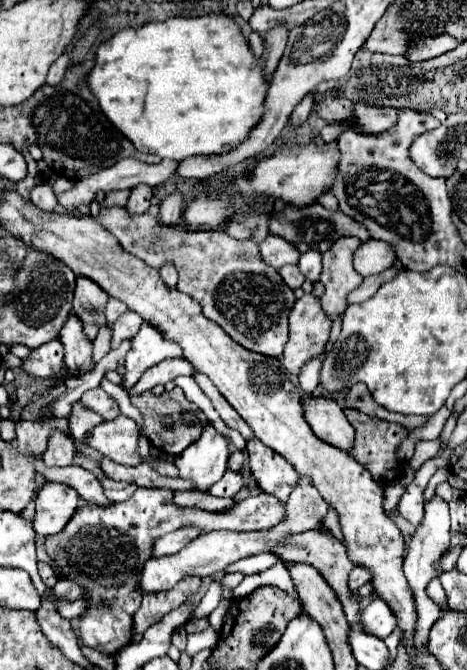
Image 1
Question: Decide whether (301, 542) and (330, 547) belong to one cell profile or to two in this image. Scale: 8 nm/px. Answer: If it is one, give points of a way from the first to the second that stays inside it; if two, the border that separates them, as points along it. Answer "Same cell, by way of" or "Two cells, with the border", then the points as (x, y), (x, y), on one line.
Same cell, by way of (316, 541)

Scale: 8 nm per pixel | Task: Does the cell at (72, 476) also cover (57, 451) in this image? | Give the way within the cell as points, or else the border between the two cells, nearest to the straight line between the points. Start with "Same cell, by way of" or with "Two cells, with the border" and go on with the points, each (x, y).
Two cells, with the border (42, 456), (44, 463), (50, 467), (67, 467), (75, 465)

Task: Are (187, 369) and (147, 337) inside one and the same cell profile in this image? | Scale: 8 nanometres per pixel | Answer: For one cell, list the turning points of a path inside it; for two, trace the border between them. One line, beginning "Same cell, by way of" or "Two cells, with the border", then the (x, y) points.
Two cells, with the border (130, 393), (131, 388), (138, 384), (138, 381), (148, 369), (151, 369), (164, 359), (181, 356)

